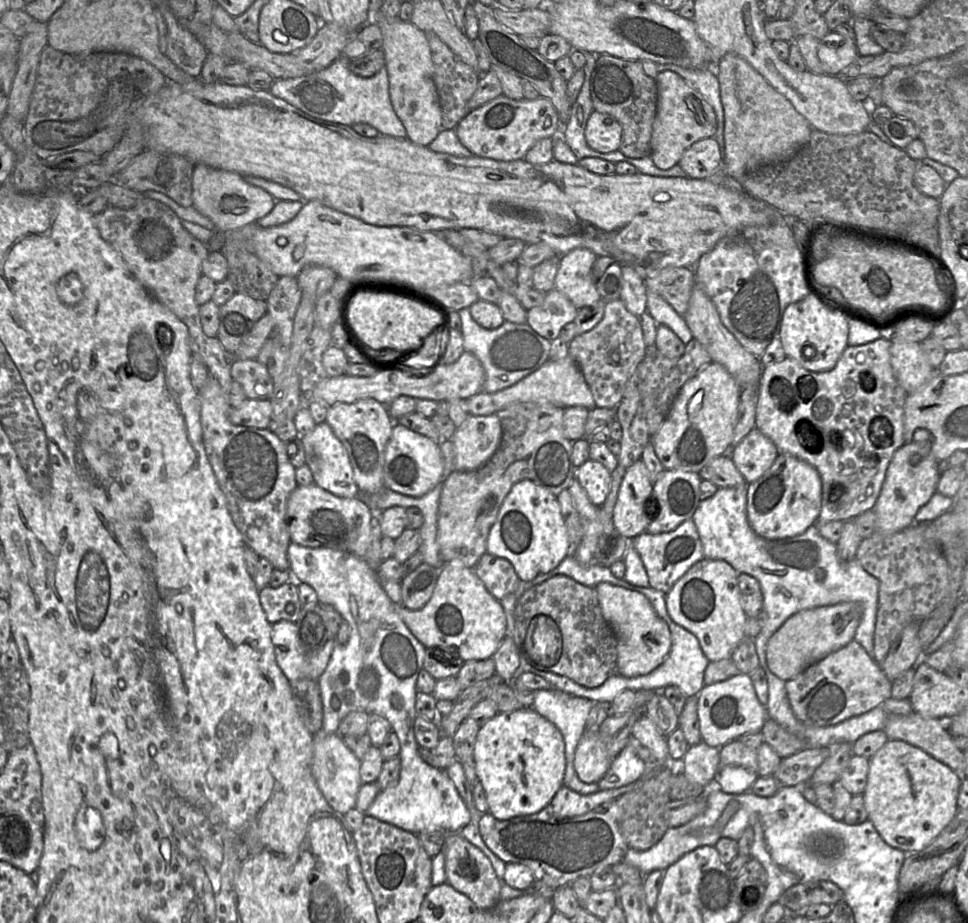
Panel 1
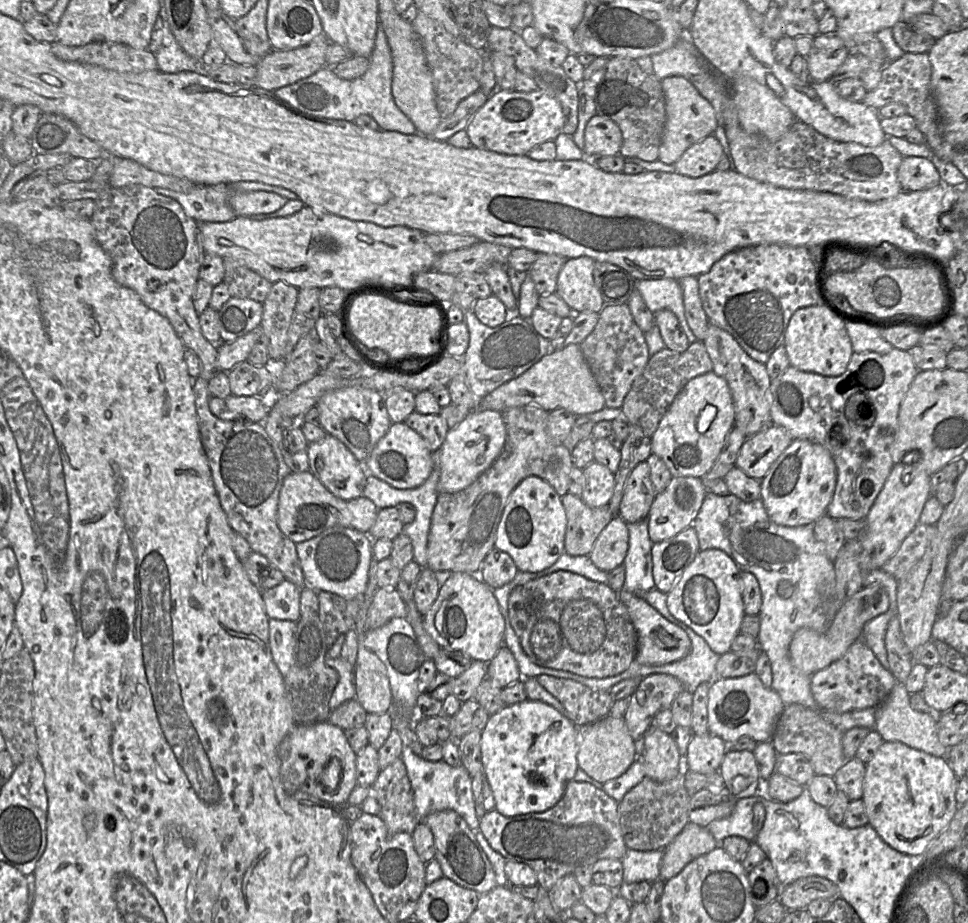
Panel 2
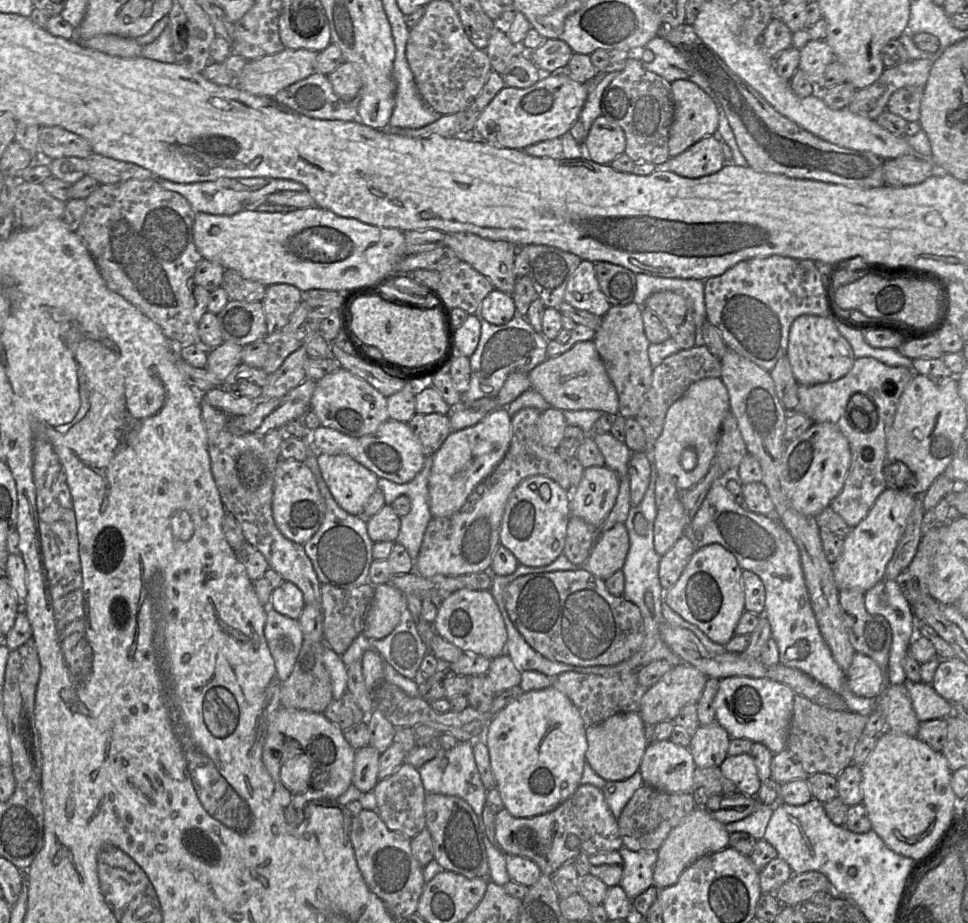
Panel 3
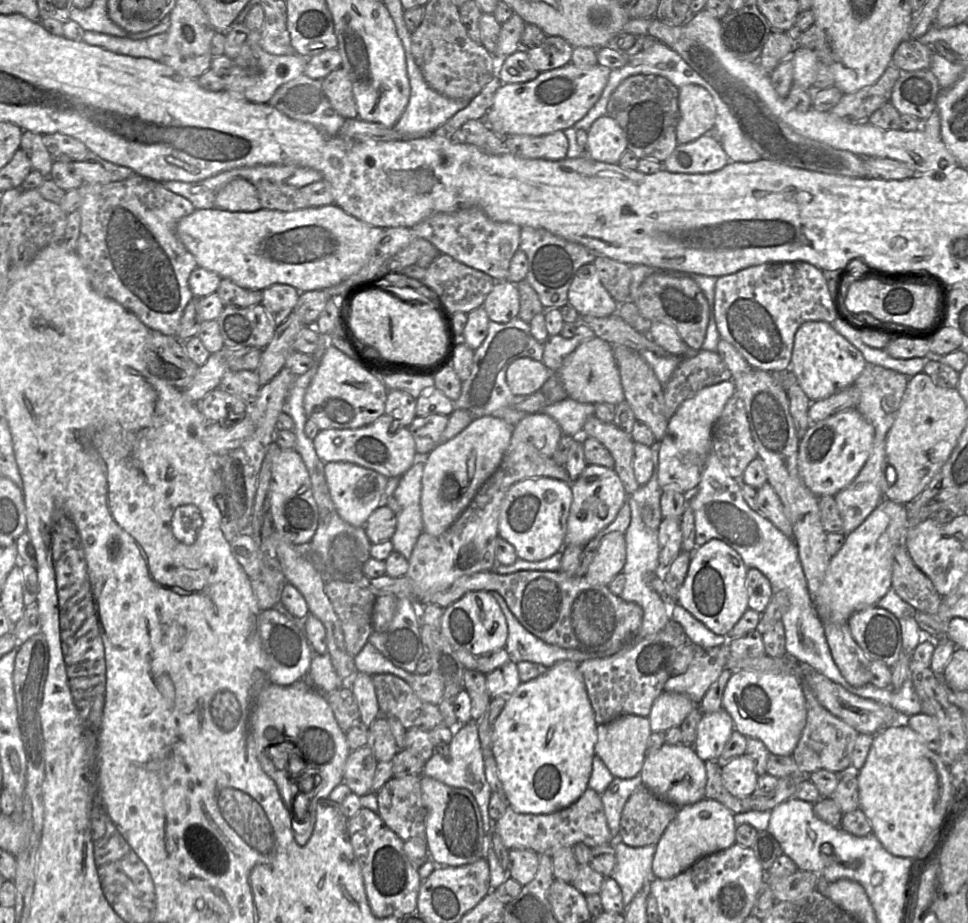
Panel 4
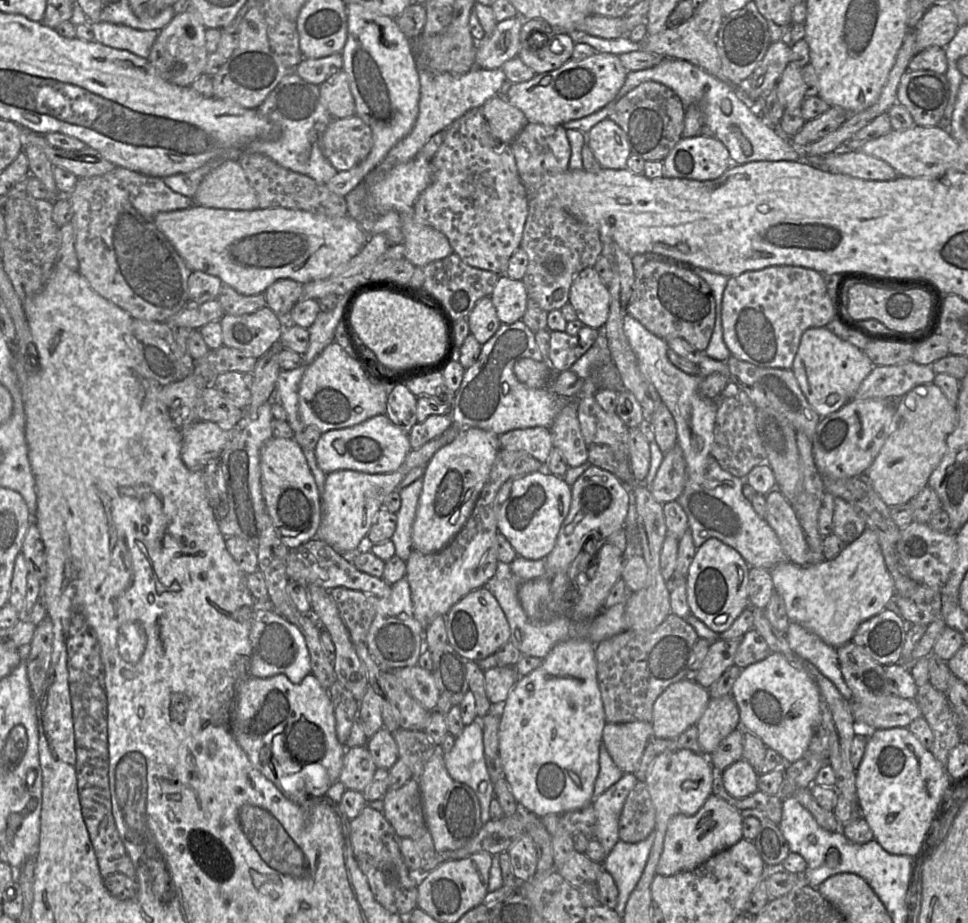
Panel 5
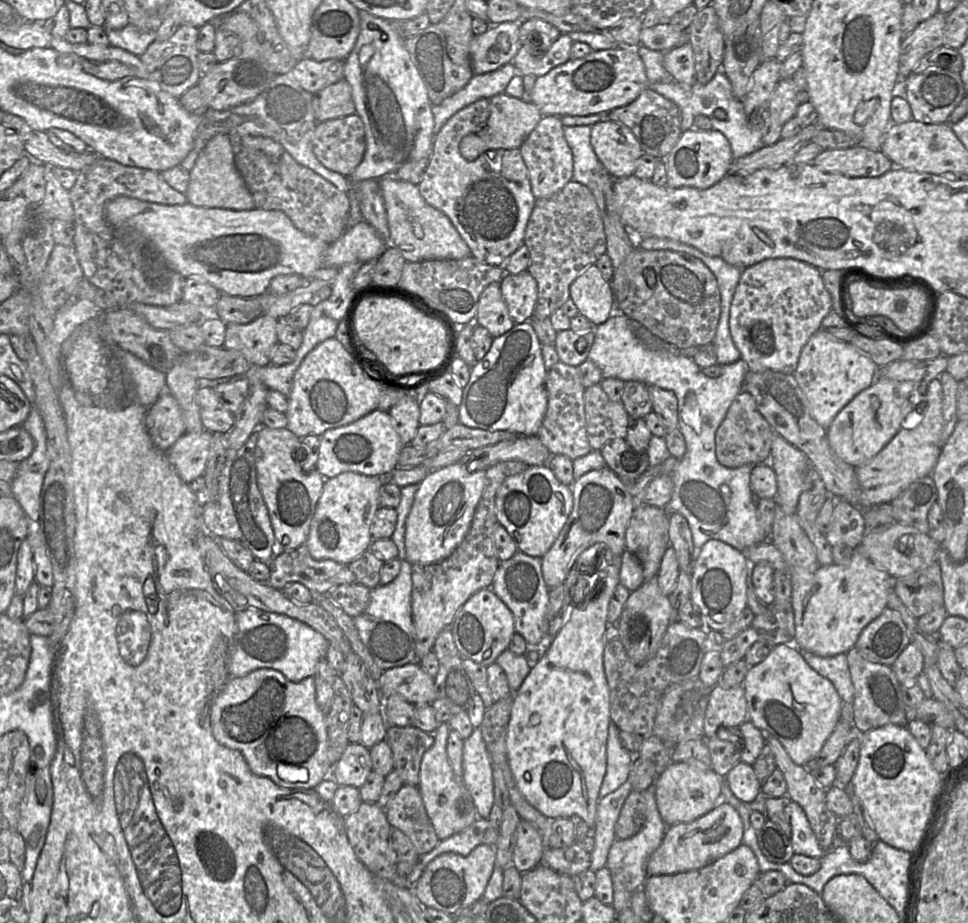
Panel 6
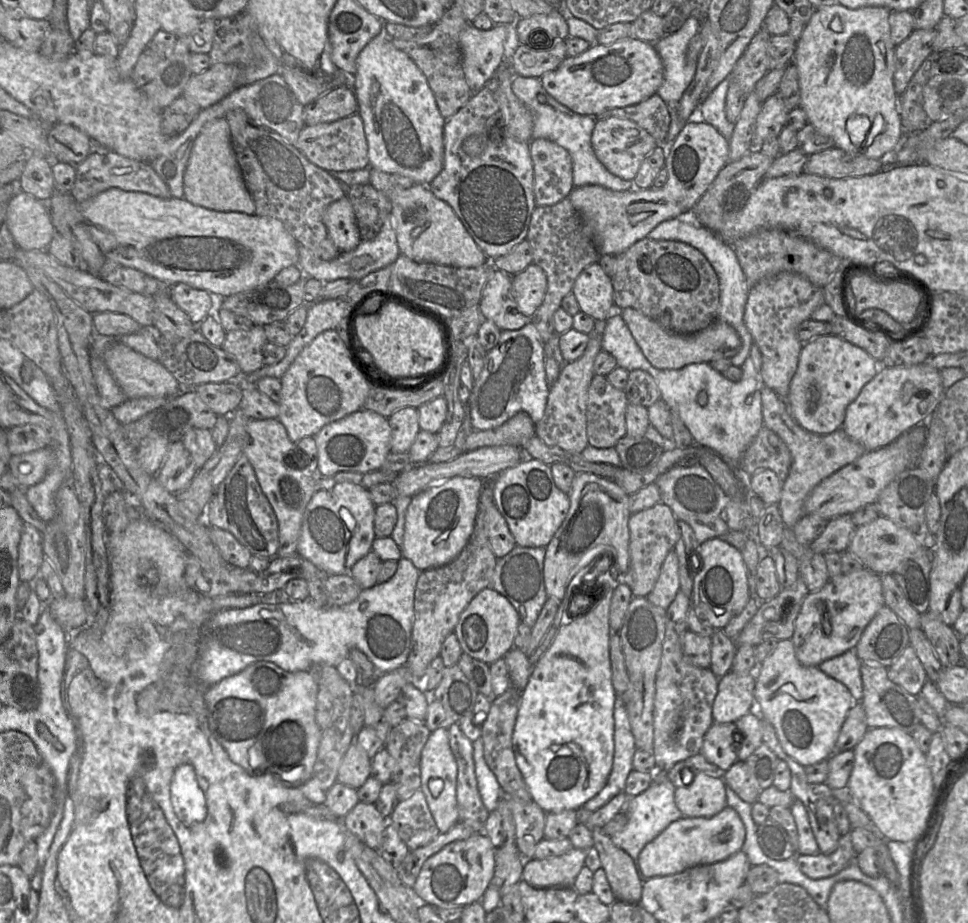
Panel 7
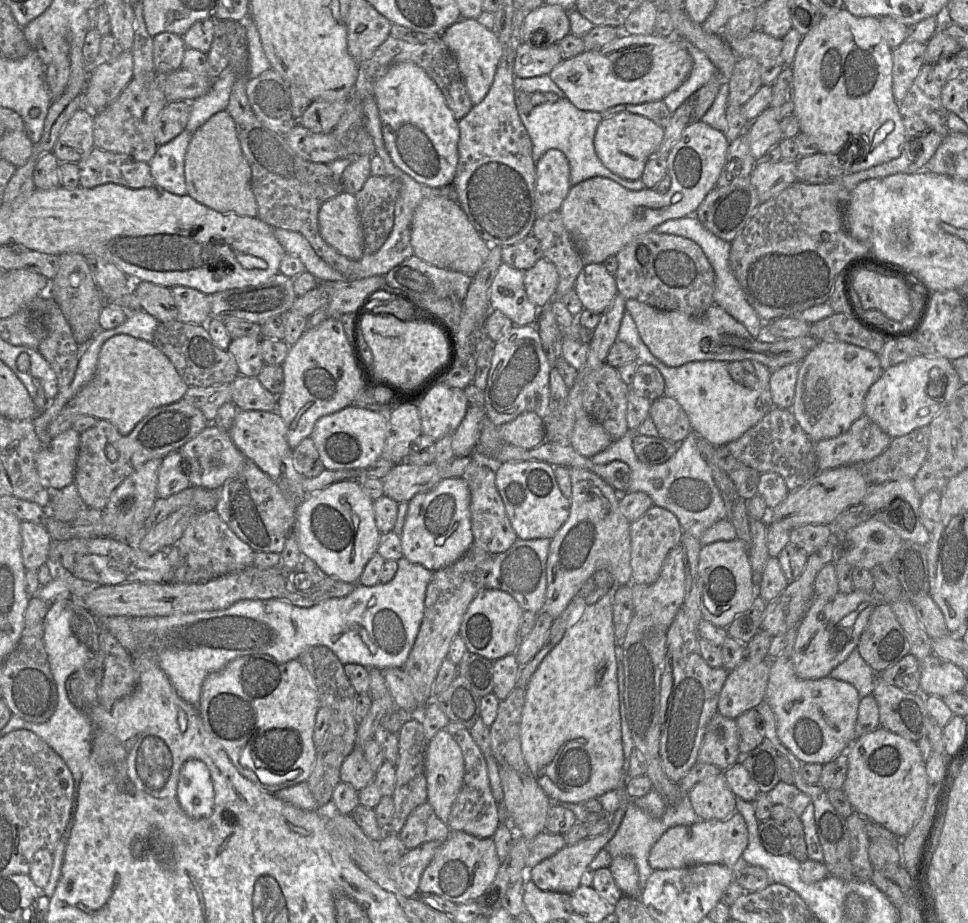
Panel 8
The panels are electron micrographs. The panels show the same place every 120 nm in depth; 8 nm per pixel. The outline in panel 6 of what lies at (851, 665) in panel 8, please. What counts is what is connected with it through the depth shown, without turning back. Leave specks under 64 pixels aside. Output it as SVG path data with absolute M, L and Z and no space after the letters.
M806 650L800 651L811 668L833 683L843 702L852 704L854 700L854 686L846 653L821 657Z

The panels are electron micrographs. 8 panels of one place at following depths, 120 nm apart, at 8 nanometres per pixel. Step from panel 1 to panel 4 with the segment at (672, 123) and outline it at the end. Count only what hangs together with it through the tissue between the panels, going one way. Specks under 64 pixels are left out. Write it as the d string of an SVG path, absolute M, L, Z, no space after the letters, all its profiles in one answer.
M699 85L679 88L678 145L692 142L714 128L716 106L709 92Z

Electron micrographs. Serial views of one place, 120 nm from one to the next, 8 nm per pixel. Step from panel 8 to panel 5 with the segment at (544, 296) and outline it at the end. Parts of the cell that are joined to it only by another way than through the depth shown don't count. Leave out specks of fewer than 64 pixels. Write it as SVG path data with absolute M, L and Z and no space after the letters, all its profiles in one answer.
M499 275L490 298L501 324L513 324L525 314L528 294L522 280Z

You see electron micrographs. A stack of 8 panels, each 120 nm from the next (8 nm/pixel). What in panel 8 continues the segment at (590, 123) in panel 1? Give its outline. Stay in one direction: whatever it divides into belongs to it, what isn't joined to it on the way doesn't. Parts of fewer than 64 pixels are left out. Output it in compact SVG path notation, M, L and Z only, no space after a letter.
M620 112L603 119L598 125L594 146L598 158L612 173L626 180L641 178L647 161L656 154L665 129L652 120L629 112Z

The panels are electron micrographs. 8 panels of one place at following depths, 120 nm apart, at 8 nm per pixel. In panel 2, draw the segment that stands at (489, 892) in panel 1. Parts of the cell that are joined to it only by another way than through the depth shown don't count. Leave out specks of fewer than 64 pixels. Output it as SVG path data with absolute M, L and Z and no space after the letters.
M451 809L436 811L427 815L422 822L432 831L435 859L439 862L444 877L479 894L488 892L497 885L494 870L486 853L477 841L474 831L460 814Z

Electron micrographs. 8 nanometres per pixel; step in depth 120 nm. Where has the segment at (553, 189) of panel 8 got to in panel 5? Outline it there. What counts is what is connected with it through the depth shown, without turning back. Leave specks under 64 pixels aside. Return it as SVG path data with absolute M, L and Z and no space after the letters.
M528 123L510 144L519 176L529 193L542 182L545 175L565 172L569 169L571 147L563 125L546 126Z

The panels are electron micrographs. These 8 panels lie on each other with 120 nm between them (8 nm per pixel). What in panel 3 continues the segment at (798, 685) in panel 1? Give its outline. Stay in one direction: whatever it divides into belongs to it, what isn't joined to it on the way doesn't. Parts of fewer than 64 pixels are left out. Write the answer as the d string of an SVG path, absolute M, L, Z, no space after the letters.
M856 652L850 667L845 671L846 684L857 696L876 698L890 685L887 672L869 656Z

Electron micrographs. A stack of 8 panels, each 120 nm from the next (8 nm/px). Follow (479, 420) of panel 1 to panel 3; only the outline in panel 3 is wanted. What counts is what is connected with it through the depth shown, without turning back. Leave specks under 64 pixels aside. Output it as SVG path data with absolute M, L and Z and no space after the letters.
M499 408L474 426L450 432L433 455L428 480L429 507L433 517L446 517L460 510L475 487L493 472L510 446L511 417L505 408Z

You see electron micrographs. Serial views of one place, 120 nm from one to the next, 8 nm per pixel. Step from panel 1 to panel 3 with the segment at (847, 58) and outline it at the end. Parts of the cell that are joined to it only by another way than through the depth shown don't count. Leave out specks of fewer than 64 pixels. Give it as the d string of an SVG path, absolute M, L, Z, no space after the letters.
M810 40L800 49L798 69L812 85L821 86L826 67L835 59L825 40Z

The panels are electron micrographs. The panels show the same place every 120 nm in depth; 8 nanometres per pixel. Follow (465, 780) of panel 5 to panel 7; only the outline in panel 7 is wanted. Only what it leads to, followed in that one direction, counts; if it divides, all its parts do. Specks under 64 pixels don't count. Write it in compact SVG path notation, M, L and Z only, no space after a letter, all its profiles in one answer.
M479 737L473 741L472 746L475 776L481 800L489 812L495 811L498 801L503 795L501 787L485 761L482 738Z

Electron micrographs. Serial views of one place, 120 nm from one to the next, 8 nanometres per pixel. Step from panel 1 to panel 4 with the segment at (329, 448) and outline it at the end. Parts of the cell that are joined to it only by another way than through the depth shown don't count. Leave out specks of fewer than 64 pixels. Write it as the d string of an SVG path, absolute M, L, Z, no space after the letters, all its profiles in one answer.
M327 462L324 465L329 494L338 515L354 527L364 527L369 516L383 504L383 492L388 478L350 462Z

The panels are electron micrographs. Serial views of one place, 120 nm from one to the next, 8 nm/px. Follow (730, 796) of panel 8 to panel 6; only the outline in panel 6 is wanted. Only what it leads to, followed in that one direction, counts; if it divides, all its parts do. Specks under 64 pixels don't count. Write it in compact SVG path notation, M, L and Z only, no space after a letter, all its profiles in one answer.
M671 762L655 780L655 797L660 815L667 827L693 821L708 812L722 799L722 779L712 768L687 762Z

